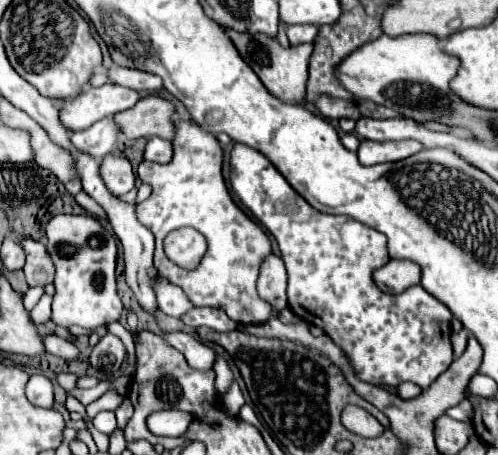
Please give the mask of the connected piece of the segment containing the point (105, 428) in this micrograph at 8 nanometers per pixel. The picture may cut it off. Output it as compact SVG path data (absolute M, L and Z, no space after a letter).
M100 412L96 418L94 418L94 428L98 432L104 432L104 434L112 434L116 430L116 416L114 412Z

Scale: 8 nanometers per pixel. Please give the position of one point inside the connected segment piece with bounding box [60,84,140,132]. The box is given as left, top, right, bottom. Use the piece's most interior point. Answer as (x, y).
(95, 103)

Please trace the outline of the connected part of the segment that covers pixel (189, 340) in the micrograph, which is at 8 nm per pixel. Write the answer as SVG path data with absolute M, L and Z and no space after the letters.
M166 330L166 332L162 332L162 338L172 348L182 352L192 368L200 368L200 370L212 368L212 364L214 364L214 350L210 346L206 346L202 340L196 340L192 334L182 332L182 330L176 330L176 332Z

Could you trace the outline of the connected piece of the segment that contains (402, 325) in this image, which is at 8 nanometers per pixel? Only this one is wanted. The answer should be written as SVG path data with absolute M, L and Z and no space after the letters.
M234 144L230 152L230 186L244 208L276 238L284 266L288 270L288 306L298 318L320 326L348 354L360 380L380 386L398 386L412 380L420 388L428 388L454 360L450 346L452 312L446 304L415 285L398 296L384 294L372 282L372 270L388 262L386 236L374 228L348 218L314 210L276 170L276 166L258 150Z

